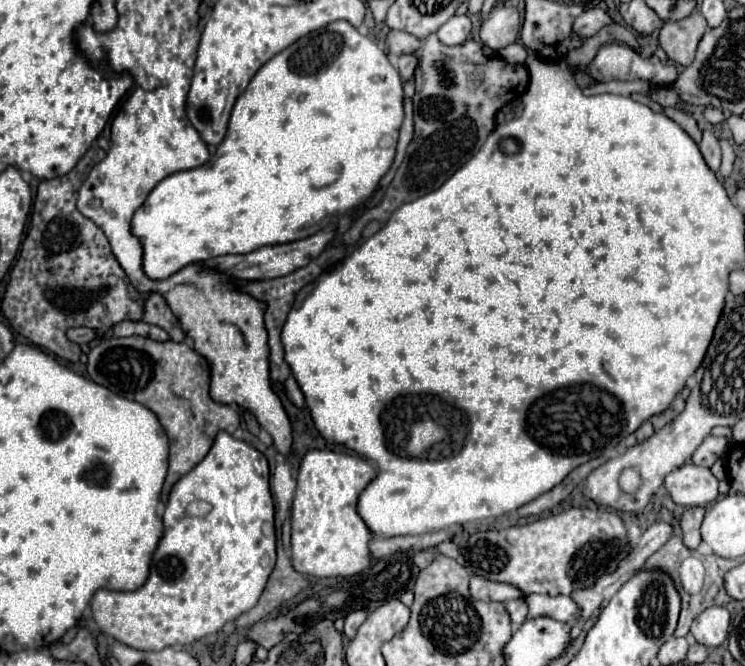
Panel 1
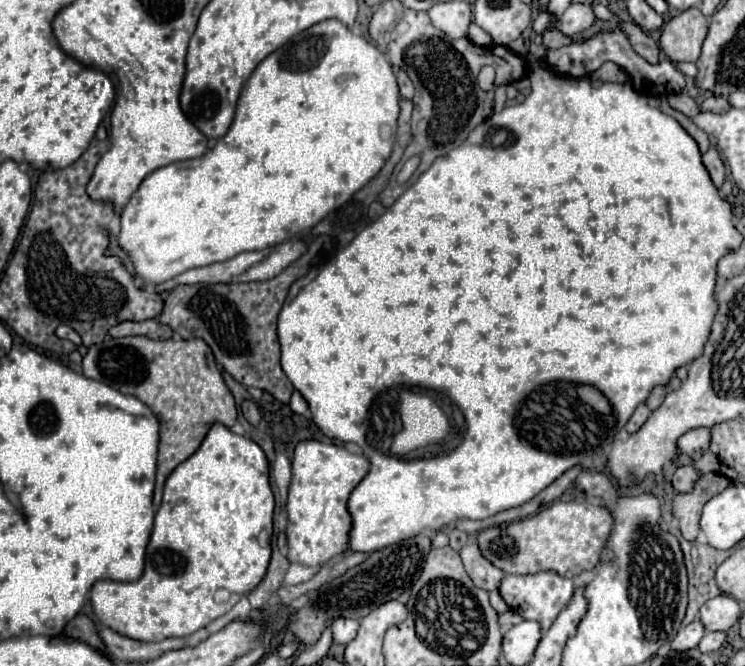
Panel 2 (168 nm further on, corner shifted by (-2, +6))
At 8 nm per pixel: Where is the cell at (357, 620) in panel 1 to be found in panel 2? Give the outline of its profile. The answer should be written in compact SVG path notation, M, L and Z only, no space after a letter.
M341 617L331 625L331 629L333 629L333 643L349 643L359 629L359 621Z

